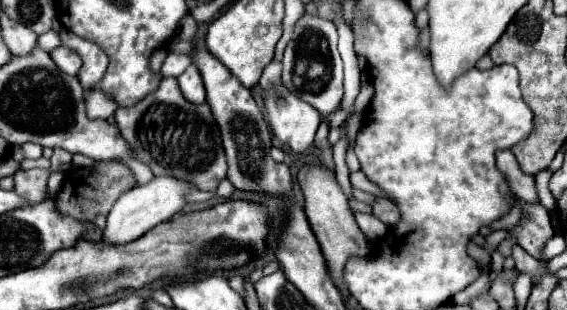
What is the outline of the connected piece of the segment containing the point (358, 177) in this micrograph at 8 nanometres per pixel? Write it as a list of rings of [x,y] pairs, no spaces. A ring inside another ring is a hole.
[[[352,172],[352,174],[350,174],[350,182],[352,182],[354,188],[360,188],[360,190],[364,190],[364,192],[368,192],[368,194],[384,196],[384,194],[382,194],[382,192],[364,176],[364,172]]]

